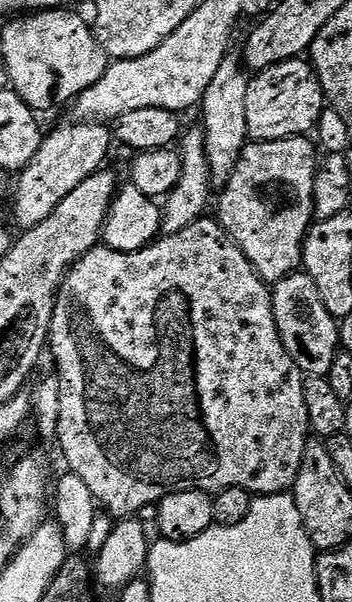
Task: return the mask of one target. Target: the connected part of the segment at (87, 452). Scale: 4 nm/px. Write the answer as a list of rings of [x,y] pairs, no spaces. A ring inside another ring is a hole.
[[[210,216],[199,218],[183,231],[159,237],[156,245],[136,252],[120,252],[99,244],[66,273],[54,302],[48,339],[49,353],[54,353],[54,362],[58,365],[60,414],[56,441],[70,465],[67,466],[69,473],[80,476],[80,480],[88,484],[95,503],[101,509],[103,506],[114,520],[133,519],[145,505],[159,503],[168,492],[176,490],[204,490],[213,496],[219,490],[244,488],[251,496],[265,496],[285,494],[293,487],[312,431],[308,404],[304,404],[304,375],[284,348],[276,328],[271,293],[271,287],[254,271],[254,265],[246,259],[234,238],[221,222]]]

